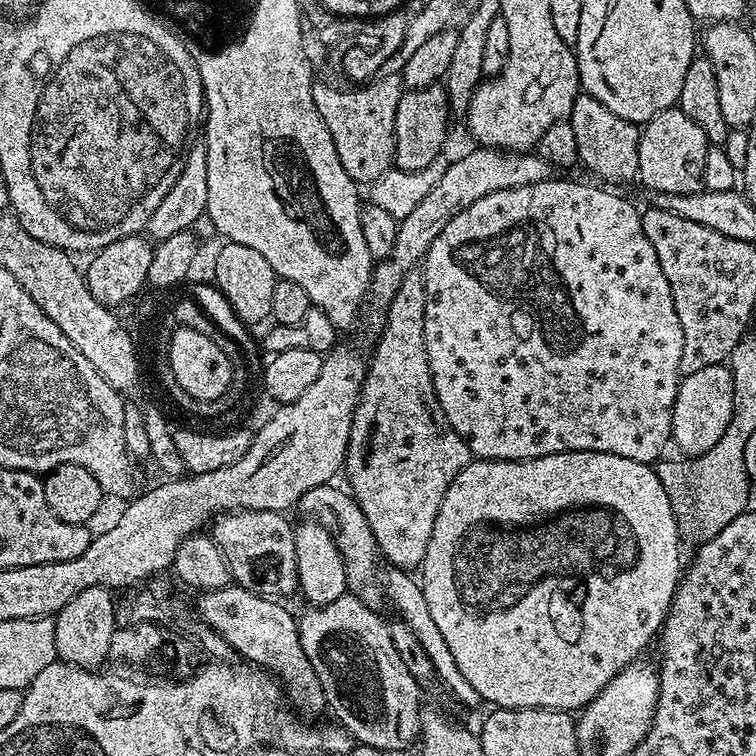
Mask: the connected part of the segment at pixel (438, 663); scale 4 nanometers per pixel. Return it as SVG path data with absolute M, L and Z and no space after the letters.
M331 483L318 486L314 490L306 490L302 494L298 505L298 512L304 515L309 521L320 524L334 538L338 550L346 565L346 582L348 592L357 596L366 606L380 610L383 604L389 600L395 615L406 622L422 642L426 654L430 654L430 662L434 662L436 677L440 682L461 700L468 708L481 707L482 701L478 690L470 686L469 680L463 676L462 670L458 670L458 661L454 658L450 646L446 646L446 638L438 631L438 625L430 614L430 606L426 606L426 594L424 593L421 581L416 580L415 575L409 574L403 568L389 567L383 556L380 555L380 547L366 522L366 514L358 506L358 502L343 487L332 488Z

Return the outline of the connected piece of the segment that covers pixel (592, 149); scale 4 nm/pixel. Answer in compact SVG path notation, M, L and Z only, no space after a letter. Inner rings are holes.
M587 94L576 97L570 119L578 142L578 161L581 165L585 164L597 176L597 178L595 177L597 181L620 186L616 184L624 184L627 180L635 181L639 177L640 128L637 125L632 124L626 118L618 118L618 114L614 114L614 110L602 106L602 102L598 102L598 98Z

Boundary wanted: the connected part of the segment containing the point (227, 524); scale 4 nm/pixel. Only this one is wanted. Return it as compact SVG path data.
M246 510L226 512L215 517L210 535L226 558L235 585L258 596L285 598L298 588L298 566L294 554L295 529L283 513Z

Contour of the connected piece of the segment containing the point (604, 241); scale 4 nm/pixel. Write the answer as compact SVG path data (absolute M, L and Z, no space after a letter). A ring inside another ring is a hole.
M549 178L542 182L534 182L530 186L514 186L510 190L498 190L494 194L486 194L486 198L478 198L478 202L474 202L474 206L466 206L466 210L462 210L462 214L450 218L450 222L446 222L446 230L442 230L442 234L438 234L438 238L434 238L430 250L423 258L422 271L426 282L424 345L426 346L426 358L430 362L434 394L438 394L438 402L446 414L446 422L450 422L450 426L454 426L454 430L464 439L473 457L482 460L533 460L555 452L605 452L606 454L618 454L622 458L634 458L634 462L652 464L661 459L662 453L660 451L666 446L669 447L672 439L672 411L676 401L676 392L680 389L682 379L680 374L682 322L678 322L678 314L674 310L670 282L666 282L666 274L662 274L662 266L658 266L658 254L654 254L654 246L650 246L650 238L646 238L646 234L642 230L641 209L635 208L630 201L623 200L616 193L619 191L592 184L579 184L576 180Z

